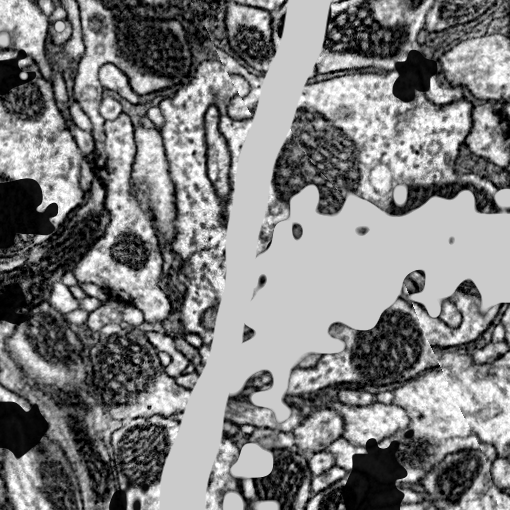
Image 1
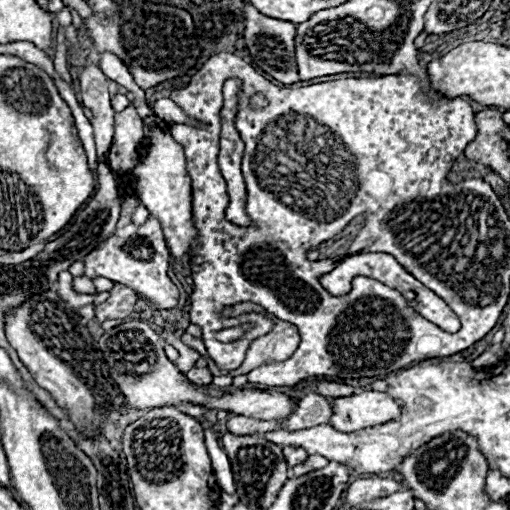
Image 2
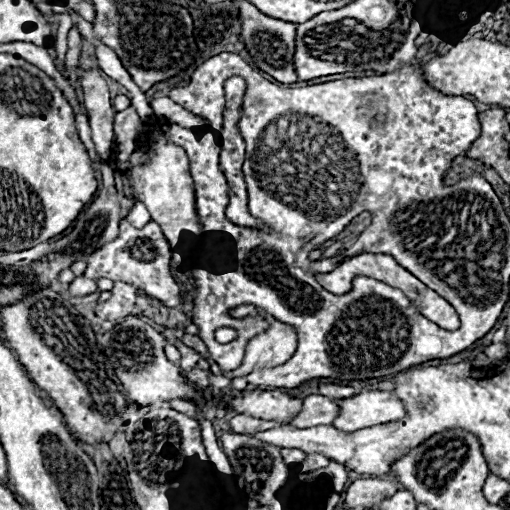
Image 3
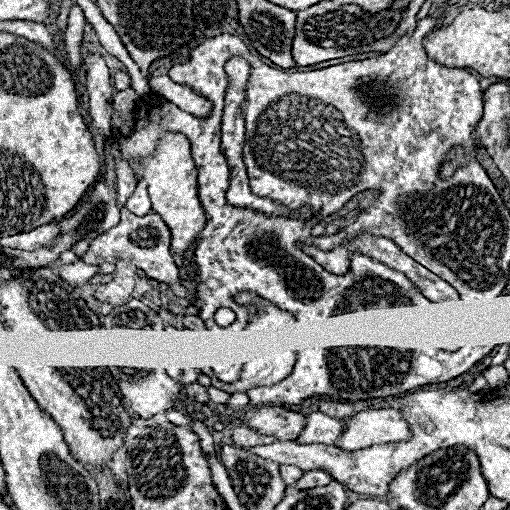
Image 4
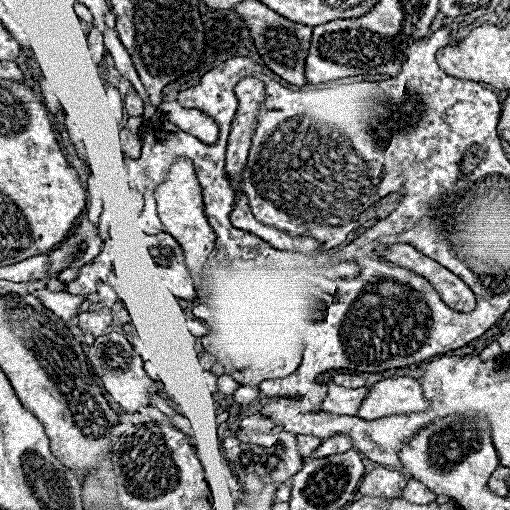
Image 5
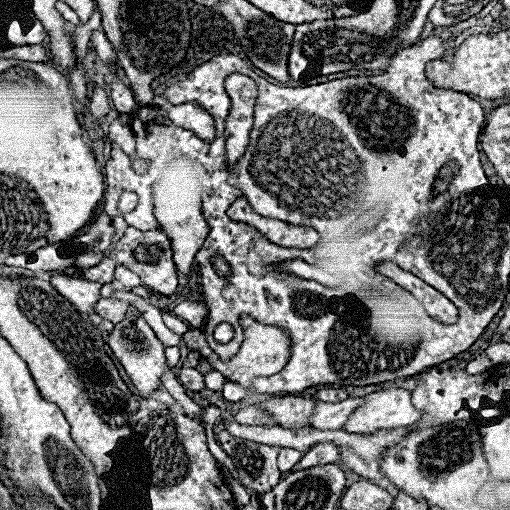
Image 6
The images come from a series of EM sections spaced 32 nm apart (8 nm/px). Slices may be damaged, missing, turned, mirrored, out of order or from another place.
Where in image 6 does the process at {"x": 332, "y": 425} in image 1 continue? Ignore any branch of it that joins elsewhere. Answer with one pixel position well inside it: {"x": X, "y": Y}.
{"x": 328, "y": 416}

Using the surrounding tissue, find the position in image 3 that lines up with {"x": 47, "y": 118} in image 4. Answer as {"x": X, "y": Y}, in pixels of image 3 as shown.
{"x": 47, "y": 140}

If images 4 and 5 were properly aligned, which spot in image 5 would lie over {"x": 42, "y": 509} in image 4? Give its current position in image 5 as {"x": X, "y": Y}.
{"x": 21, "y": 505}

